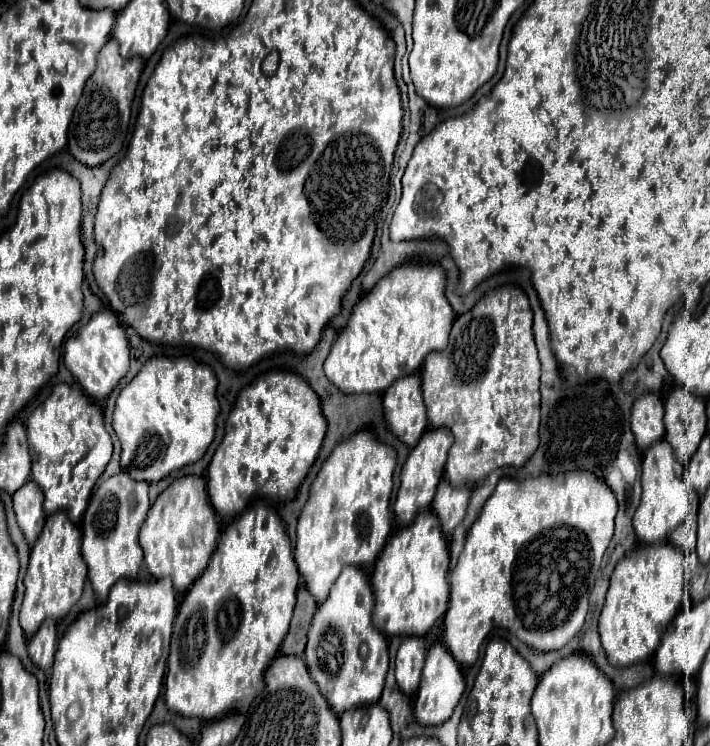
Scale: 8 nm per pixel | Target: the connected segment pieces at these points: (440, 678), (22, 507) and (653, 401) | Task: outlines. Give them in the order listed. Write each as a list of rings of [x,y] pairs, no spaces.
[[[434,643],[428,649],[426,665],[424,665],[424,671],[422,671],[420,689],[418,689],[416,699],[414,699],[416,721],[420,725],[440,725],[440,723],[448,721],[448,717],[452,717],[452,713],[454,713],[464,689],[466,689],[466,683],[464,683],[464,677],[460,673],[458,663],[454,661],[454,657],[446,651],[446,647],[442,643]]]
[[[34,481],[24,483],[24,487],[14,493],[16,521],[18,521],[18,527],[24,533],[24,537],[26,537],[26,541],[28,541],[30,547],[40,537],[44,521],[46,521],[42,505],[44,505],[44,495],[36,487]]]
[[[650,393],[642,399],[638,399],[632,407],[632,417],[630,417],[630,425],[632,425],[632,433],[636,437],[636,447],[646,451],[648,445],[660,441],[664,437],[664,405],[660,403],[660,399]]]

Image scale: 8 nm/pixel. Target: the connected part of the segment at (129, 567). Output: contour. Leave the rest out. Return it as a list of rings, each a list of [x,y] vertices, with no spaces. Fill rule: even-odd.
[[[118,473],[96,489],[92,495],[88,509],[84,513],[82,523],[82,557],[88,567],[88,579],[94,587],[96,599],[100,605],[108,599],[110,587],[120,577],[136,579],[138,569],[142,565],[142,549],[138,543],[138,531],[146,521],[146,513],[150,509],[148,499],[148,483],[132,481],[128,473]]]

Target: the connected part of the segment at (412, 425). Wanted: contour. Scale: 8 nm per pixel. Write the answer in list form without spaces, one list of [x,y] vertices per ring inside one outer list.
[[[412,373],[400,381],[394,381],[384,393],[382,407],[388,429],[408,447],[416,445],[416,441],[428,429],[420,375]]]

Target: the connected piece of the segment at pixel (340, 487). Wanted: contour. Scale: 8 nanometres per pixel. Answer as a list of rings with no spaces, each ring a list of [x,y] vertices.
[[[360,431],[348,441],[338,443],[324,461],[310,487],[308,503],[300,513],[294,551],[298,571],[316,603],[328,597],[332,583],[346,565],[374,565],[392,529],[390,497],[394,467],[396,451],[368,431]]]

